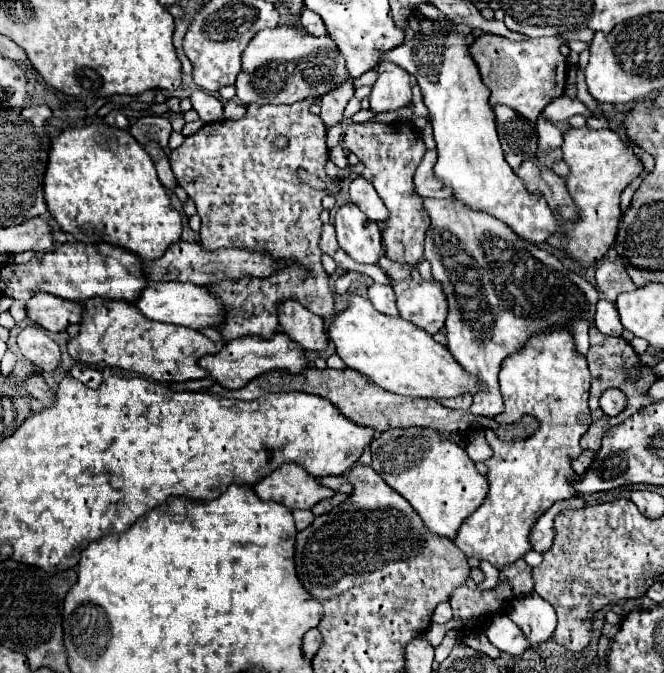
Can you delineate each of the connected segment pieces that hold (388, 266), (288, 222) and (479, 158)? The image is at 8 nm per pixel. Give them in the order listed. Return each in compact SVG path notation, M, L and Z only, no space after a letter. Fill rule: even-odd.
M383 256L379 262L377 262L395 282L399 282L399 280L407 280L407 278L411 278L411 264L399 264L399 262L393 262L393 260L389 260L387 256Z
M303 100L291 106L269 106L269 104L249 104L247 116L241 120L221 120L213 124L205 124L199 132L185 138L185 142L175 148L169 156L171 170L177 178L177 184L189 194L189 198L197 206L197 214L201 218L201 246L209 250L217 248L257 248L261 252L271 252L273 258L285 262L285 268L279 274L273 274L265 280L223 280L221 284L207 286L215 296L223 300L227 306L225 324L219 326L219 332L225 340L235 340L241 336L261 336L271 338L279 330L277 322L277 306L279 302L293 298L307 306L311 312L321 316L323 320L331 320L335 312L335 294L331 292L331 276L321 266L321 200L327 192L315 190L307 186L297 170L303 168L309 174L319 176L321 180L333 184L333 180L325 174L325 164L329 160L329 150L325 144L325 126L319 116L309 112L313 100ZM285 136L287 146L275 148L275 138Z
M445 14L437 20L423 18L415 38L387 52L385 60L397 62L403 70L411 72L423 92L439 152L435 176L453 188L457 200L505 220L525 240L545 242L549 236L561 234L563 226L557 224L543 196L525 190L523 180L507 166L489 104L491 92L481 80L465 36L453 28L455 24Z

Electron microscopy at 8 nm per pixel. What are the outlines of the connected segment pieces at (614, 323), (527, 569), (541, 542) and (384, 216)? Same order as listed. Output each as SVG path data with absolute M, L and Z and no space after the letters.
M599 300L595 326L599 328L599 332L603 332L607 336L621 336L623 328L621 328L621 322L619 322L619 316L617 316L617 308L615 308L613 302Z
M517 560L515 564L509 564L499 572L499 582L507 582L511 586L511 600L521 594L531 594L533 568L525 560Z
M575 496L575 498L569 498L569 500L559 500L557 504L553 504L539 520L537 524L533 524L533 530L529 534L529 542L533 546L533 550L537 552L545 552L551 548L551 540L555 536L553 532L553 518L563 512L563 510L569 510L569 508L583 508L585 506L585 500L581 496Z
M361 176L351 182L349 194L351 194L351 202L355 206L359 206L371 220L375 220L375 222L389 220L389 212L387 212L385 204L377 196L377 192L373 192L373 186L367 180L361 180Z

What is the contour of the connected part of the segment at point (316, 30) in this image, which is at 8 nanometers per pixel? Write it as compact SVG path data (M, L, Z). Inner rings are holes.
M303 10L301 12L301 26L309 32L309 34L313 34L313 36L323 36L323 34L327 34L327 28L325 28L325 24L323 24L323 20L315 14L315 12L311 12L311 10Z

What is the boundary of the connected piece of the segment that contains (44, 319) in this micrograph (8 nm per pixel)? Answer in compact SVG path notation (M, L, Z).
M39 292L27 302L27 314L49 332L63 332L71 324L81 324L83 304Z

